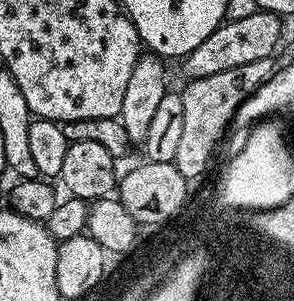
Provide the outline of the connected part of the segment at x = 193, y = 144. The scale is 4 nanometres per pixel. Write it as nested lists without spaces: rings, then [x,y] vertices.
[[[273,58],[252,61],[252,65],[236,65],[236,69],[224,69],[224,73],[212,73],[208,77],[191,79],[180,91],[184,101],[184,130],[180,136],[173,165],[187,181],[198,179],[206,171],[226,126],[238,114],[238,108],[262,83],[269,81],[275,73]]]

